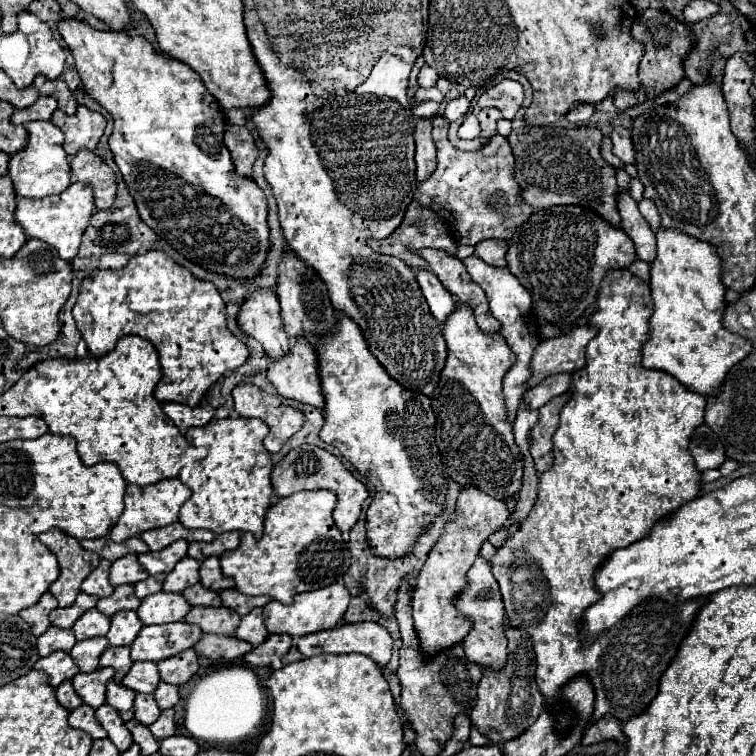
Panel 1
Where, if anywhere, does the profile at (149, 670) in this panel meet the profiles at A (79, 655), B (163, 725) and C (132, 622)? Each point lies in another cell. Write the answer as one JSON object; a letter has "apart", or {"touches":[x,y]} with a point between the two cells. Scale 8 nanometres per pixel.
{"A":"apart","B":"apart","C":"apart"}

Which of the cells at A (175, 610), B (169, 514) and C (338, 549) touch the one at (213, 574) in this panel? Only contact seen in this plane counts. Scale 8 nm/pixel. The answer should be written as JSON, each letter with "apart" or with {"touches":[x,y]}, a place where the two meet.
{"A":"apart","B":"apart","C":{"touches":[223,573]}}

